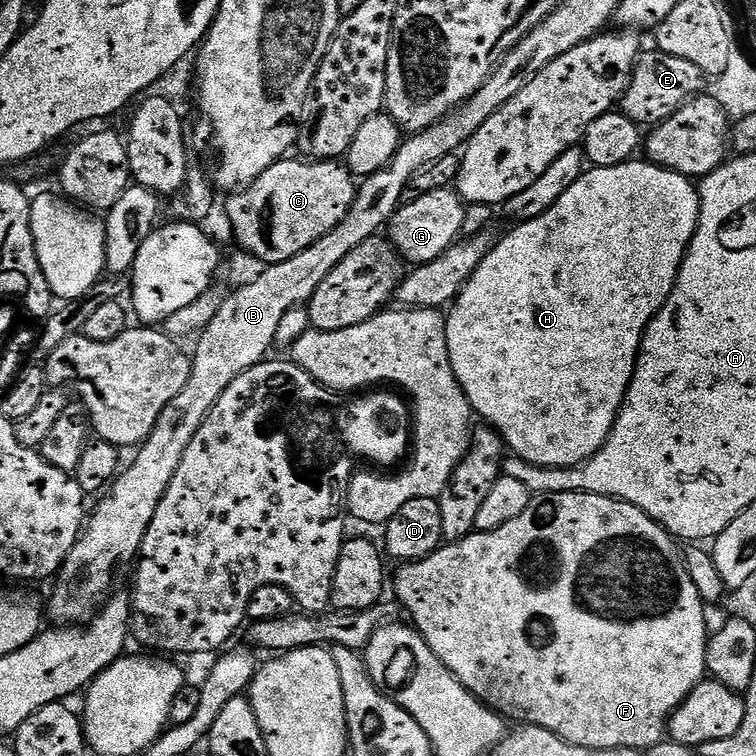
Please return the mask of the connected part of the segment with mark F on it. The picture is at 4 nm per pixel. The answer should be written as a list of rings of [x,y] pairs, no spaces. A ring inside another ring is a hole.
[[[590,492],[533,495],[530,506],[526,506],[526,510],[522,510],[522,514],[518,514],[518,518],[513,518],[511,522],[506,522],[506,526],[498,526],[498,530],[490,530],[489,532],[473,530],[469,536],[463,536],[460,540],[445,543],[426,558],[401,563],[397,567],[400,569],[396,572],[396,596],[400,599],[401,606],[412,615],[413,621],[411,620],[411,623],[416,631],[419,632],[421,638],[430,646],[430,650],[434,650],[434,654],[438,654],[440,661],[456,675],[458,682],[462,682],[462,686],[466,686],[466,690],[470,690],[470,694],[477,696],[486,707],[491,708],[493,712],[501,717],[507,718],[509,721],[511,721],[510,719],[516,720],[512,722],[519,722],[521,725],[533,724],[542,730],[550,730],[550,734],[558,734],[558,738],[562,738],[574,746],[586,746],[587,748],[638,748],[647,750],[654,747],[659,740],[665,739],[668,721],[671,720],[673,712],[700,685],[705,679],[708,670],[706,666],[706,650],[708,649],[710,627],[708,628],[708,616],[704,613],[706,605],[703,598],[698,594],[698,586],[694,586],[694,582],[690,579],[690,574],[684,565],[681,549],[679,547],[676,549],[676,547],[678,547],[677,541],[661,524],[655,524],[645,512],[621,500],[615,500],[609,496],[599,496]]]

